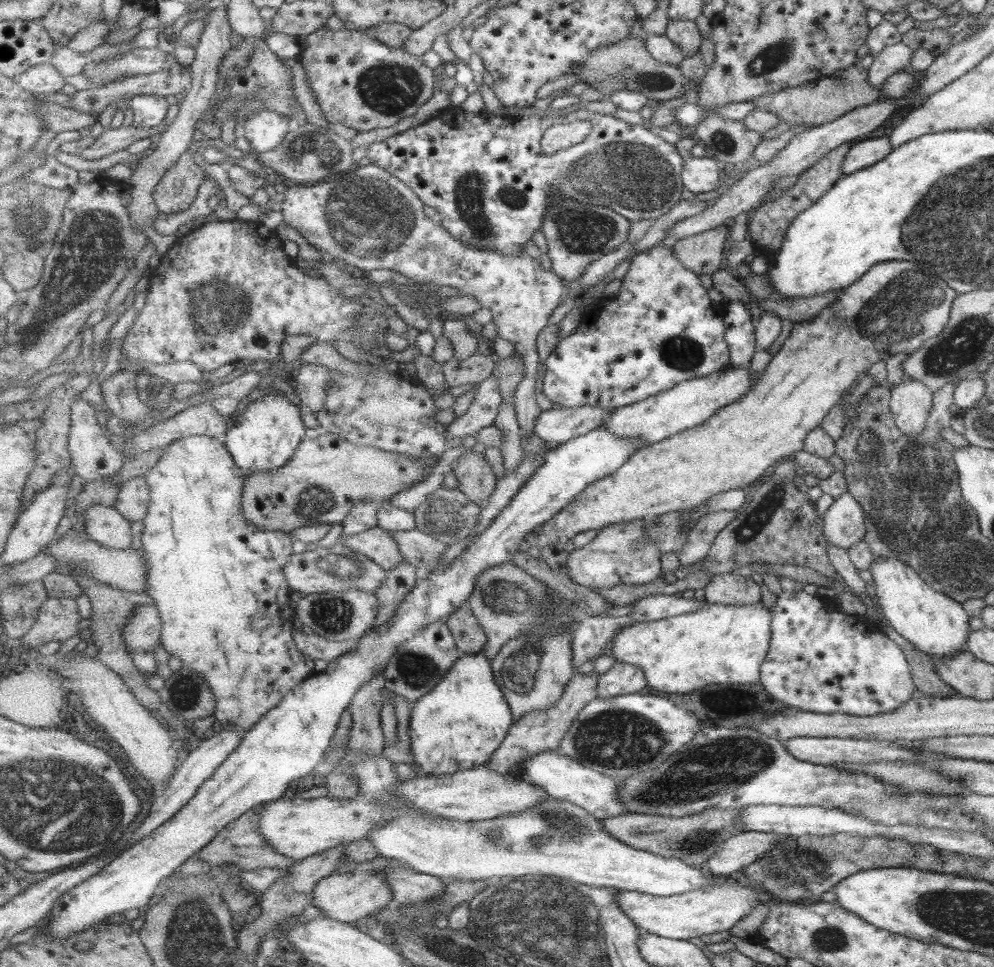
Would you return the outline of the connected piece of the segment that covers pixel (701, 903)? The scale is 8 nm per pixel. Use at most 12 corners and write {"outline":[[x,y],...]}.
{"outline":[[736,877],[668,897],[618,891],[641,930],[728,931],[762,900]]}

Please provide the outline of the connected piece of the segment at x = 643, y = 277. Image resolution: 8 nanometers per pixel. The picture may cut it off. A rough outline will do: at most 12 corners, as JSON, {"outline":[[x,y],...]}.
{"outline":[[658,244],[559,340],[542,393],[617,409],[731,365],[722,316]]}

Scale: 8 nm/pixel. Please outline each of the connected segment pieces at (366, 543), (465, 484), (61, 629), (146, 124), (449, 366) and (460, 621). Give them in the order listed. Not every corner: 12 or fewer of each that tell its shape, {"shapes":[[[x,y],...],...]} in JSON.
{"shapes":[[[377,526],[337,544],[389,571],[404,562],[390,531]],[[464,452],[457,488],[480,507],[498,485],[481,453]],[[48,597],[21,638],[25,647],[69,640],[81,610],[73,598]],[[165,96],[128,101],[137,128],[157,128],[167,118]],[[482,354],[444,364],[449,387],[477,386],[496,363]],[[467,602],[447,619],[463,652],[484,650],[488,636]]]}

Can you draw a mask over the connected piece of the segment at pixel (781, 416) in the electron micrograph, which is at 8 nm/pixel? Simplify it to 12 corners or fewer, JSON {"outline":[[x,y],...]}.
{"outline":[[873,264],[793,323],[755,386],[645,445],[543,545],[750,490],[956,292]]}

